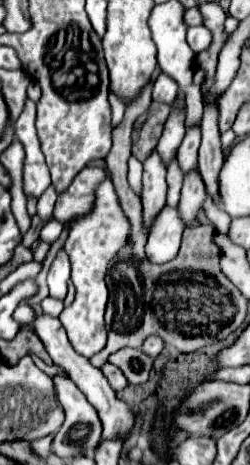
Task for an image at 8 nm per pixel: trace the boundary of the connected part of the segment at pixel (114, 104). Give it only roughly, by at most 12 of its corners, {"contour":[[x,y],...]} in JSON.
{"contour":[[113,92],[108,100],[112,109],[111,126],[123,119],[125,104]]}

